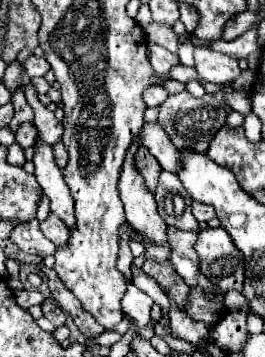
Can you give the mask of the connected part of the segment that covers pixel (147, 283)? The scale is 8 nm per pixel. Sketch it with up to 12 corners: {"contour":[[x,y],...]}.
{"contour":[[132,264],[134,282],[156,304],[162,306],[162,324],[168,324],[168,296],[154,280],[148,280]]}

